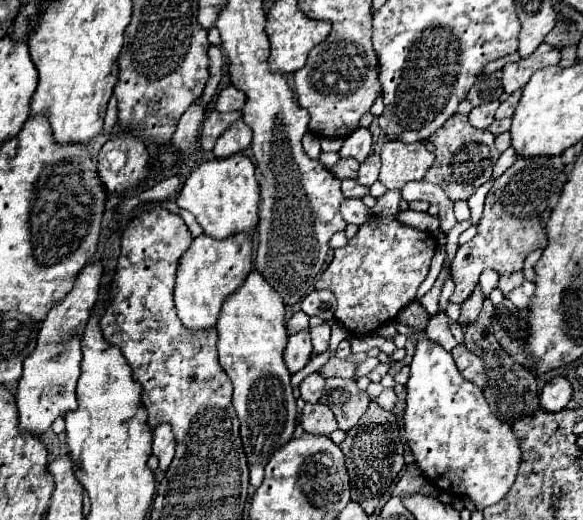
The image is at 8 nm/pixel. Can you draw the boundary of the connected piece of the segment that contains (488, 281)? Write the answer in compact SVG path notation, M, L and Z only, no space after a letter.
M485 269L485 271L481 273L479 285L481 285L481 289L483 289L485 297L489 297L489 293L497 287L497 279L499 279L499 275L497 275L493 269Z

